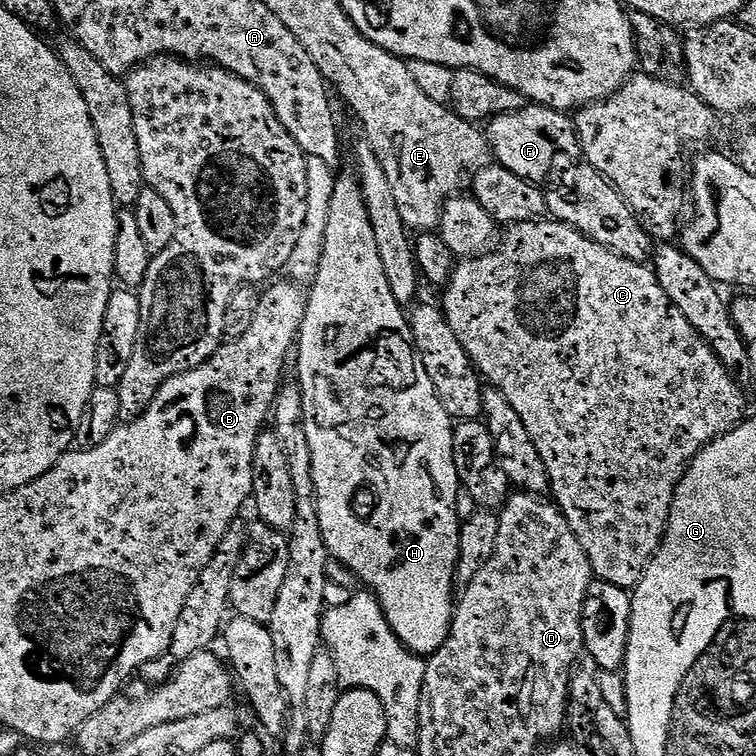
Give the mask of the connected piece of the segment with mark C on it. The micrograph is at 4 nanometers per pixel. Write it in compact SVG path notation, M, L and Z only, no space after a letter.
M551 218L514 224L505 232L508 233L505 236L503 233L495 247L483 256L464 258L457 263L443 289L444 317L446 322L450 322L450 330L458 334L458 342L462 342L477 372L491 387L506 394L506 402L518 410L522 426L530 430L530 438L534 438L534 446L538 446L538 454L542 454L542 462L546 462L554 503L570 522L578 542L582 542L582 550L586 550L593 577L619 588L635 589L664 541L674 494L692 460L711 440L717 440L731 428L737 428L741 420L745 419L745 389L736 383L736 377L726 370L726 366L722 366L714 350L696 333L694 326L686 322L682 310L678 310L678 306L666 298L666 290L662 290L655 271L647 263L622 258L577 228Z

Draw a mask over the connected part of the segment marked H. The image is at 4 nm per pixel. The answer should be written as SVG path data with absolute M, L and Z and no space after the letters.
M340 174L334 182L330 215L326 222L326 242L316 277L311 280L306 295L308 305L298 333L298 351L295 353L295 356L297 355L296 372L300 375L298 383L304 403L304 429L306 438L310 438L310 458L314 470L318 522L326 538L329 557L346 565L356 575L357 581L379 600L394 634L411 652L415 652L417 656L430 657L438 651L442 642L446 642L452 629L454 615L452 592L454 593L462 523L462 516L456 513L456 503L459 502L460 496L462 500L462 485L454 462L454 438L452 437L454 421L442 406L434 390L434 382L430 382L430 374L426 374L426 366L422 366L420 355L416 352L416 346L412 342L412 325L409 317L405 309L394 298L390 290L390 282L386 282L386 270L382 270L382 258L378 255L374 229L370 227L370 214L366 214L366 198L362 198L360 182L355 175Z

